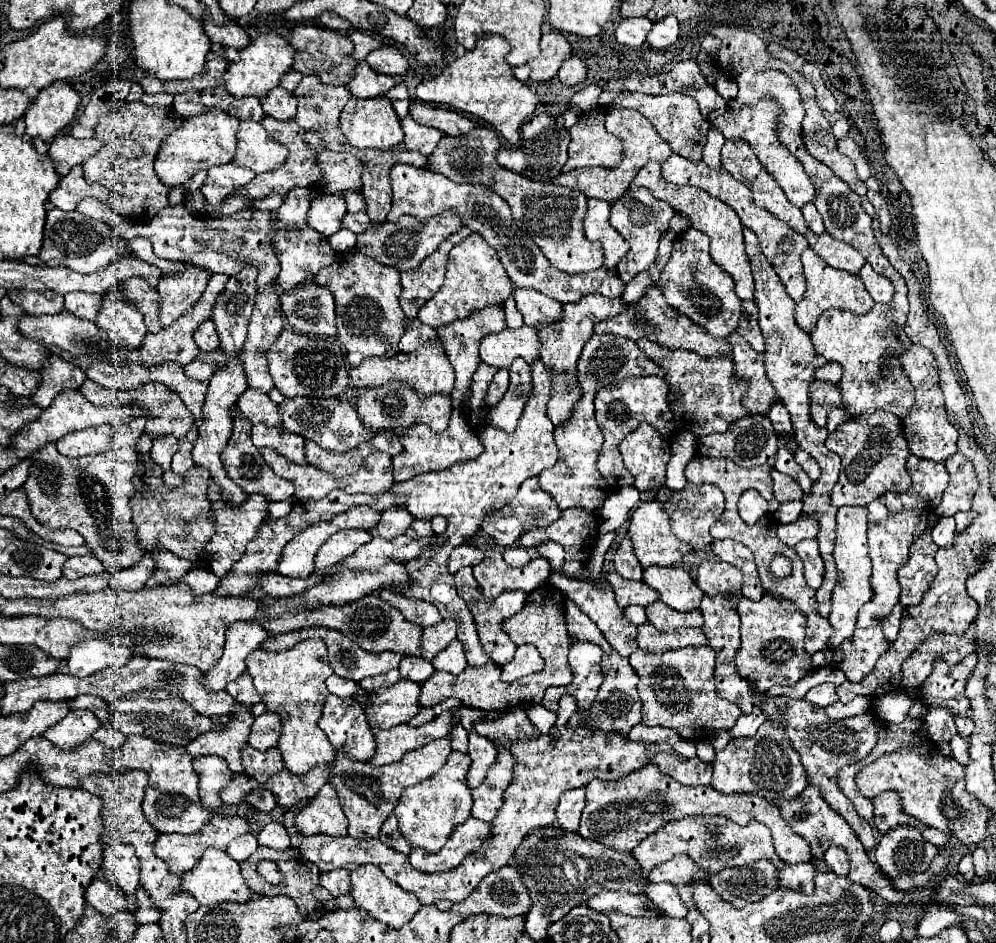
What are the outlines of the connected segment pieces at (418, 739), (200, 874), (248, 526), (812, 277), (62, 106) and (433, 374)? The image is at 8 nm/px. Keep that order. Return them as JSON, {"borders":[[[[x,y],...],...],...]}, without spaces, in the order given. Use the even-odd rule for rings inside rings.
{"borders":[[[[451,712],[441,714],[439,718],[433,718],[425,726],[411,728],[407,724],[399,724],[391,730],[375,730],[377,750],[375,756],[369,760],[373,766],[383,766],[391,762],[399,762],[403,754],[417,750],[419,746],[425,746],[437,738],[443,738],[449,734],[451,728]]],[[[205,850],[199,864],[183,874],[181,890],[191,892],[199,904],[223,904],[223,902],[251,902],[251,890],[239,870],[239,862],[235,862],[227,852],[217,852],[217,850]]],[[[211,484],[209,496],[211,496],[211,502],[213,502],[215,518],[217,518],[217,522],[219,522],[219,530],[215,532],[215,538],[211,538],[211,542],[207,542],[207,550],[211,550],[211,570],[217,572],[217,574],[225,574],[227,568],[233,566],[233,564],[243,556],[247,544],[255,538],[261,522],[265,520],[265,516],[267,516],[267,512],[269,512],[269,510],[267,510],[269,502],[267,502],[267,498],[263,498],[261,494],[255,494],[255,496],[251,494],[243,506],[239,506],[237,510],[231,510],[231,508],[223,502],[221,490],[219,490],[217,484]],[[217,566],[225,566],[225,568],[223,568],[225,572],[219,572]]],[[[807,248],[801,254],[801,262],[803,262],[803,274],[807,280],[807,292],[805,292],[803,300],[797,302],[797,306],[795,306],[795,322],[801,330],[813,332],[819,316],[829,308],[851,310],[853,314],[867,314],[873,308],[875,300],[869,296],[869,292],[863,286],[863,280],[857,274],[827,266],[811,248]]],[[[55,82],[43,88],[25,112],[25,134],[29,138],[51,142],[75,120],[79,102],[79,94],[65,82]]],[[[437,336],[435,340],[429,340],[421,344],[417,350],[409,354],[395,354],[393,358],[365,358],[359,368],[353,368],[349,372],[353,386],[381,386],[389,380],[403,380],[411,384],[421,396],[429,396],[433,392],[445,392],[451,394],[453,390],[453,366],[447,360],[445,346],[441,338]]]]}

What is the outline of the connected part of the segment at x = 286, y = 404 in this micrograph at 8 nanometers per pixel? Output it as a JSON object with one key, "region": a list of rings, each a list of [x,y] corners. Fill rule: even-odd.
{"region":[[[299,396],[291,400],[285,398],[279,404],[279,412],[289,432],[301,434],[303,438],[313,440],[321,448],[333,452],[347,452],[375,434],[361,422],[355,406],[345,398],[309,398],[309,396]]]}

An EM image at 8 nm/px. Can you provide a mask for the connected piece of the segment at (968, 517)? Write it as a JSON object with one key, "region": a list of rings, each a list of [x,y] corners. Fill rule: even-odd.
{"region":[[[967,510],[967,512],[957,512],[953,518],[955,518],[955,522],[957,522],[957,532],[963,532],[963,530],[967,530],[967,526],[973,522],[973,518],[977,516],[977,512],[975,510]]]}

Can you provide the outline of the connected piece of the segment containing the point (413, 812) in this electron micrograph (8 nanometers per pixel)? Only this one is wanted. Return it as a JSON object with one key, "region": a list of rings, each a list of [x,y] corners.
{"region":[[[451,752],[445,766],[439,772],[435,772],[421,784],[403,790],[395,806],[395,816],[399,820],[399,830],[403,838],[411,842],[411,848],[421,848],[429,854],[437,854],[443,848],[443,844],[447,844],[447,838],[451,836],[453,828],[463,824],[471,816],[473,798],[471,788],[467,786],[469,764],[471,764],[469,754]]]}

